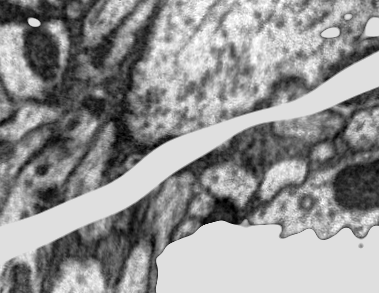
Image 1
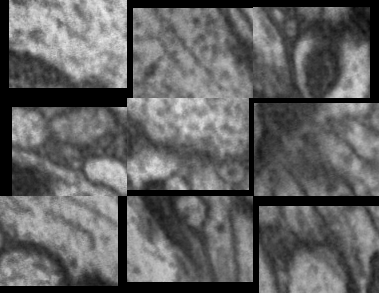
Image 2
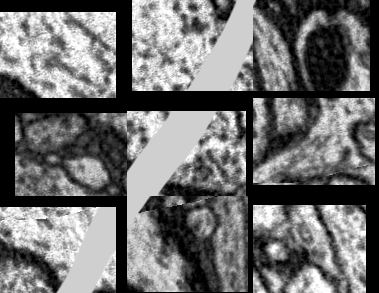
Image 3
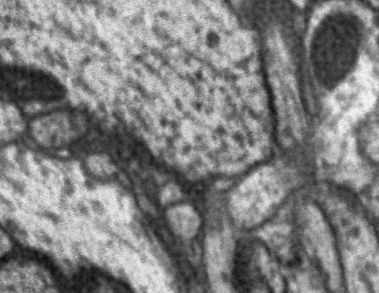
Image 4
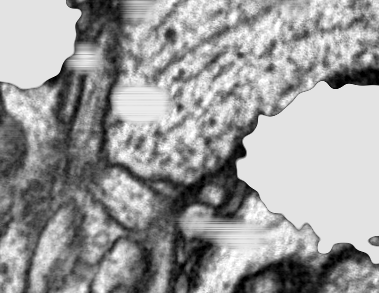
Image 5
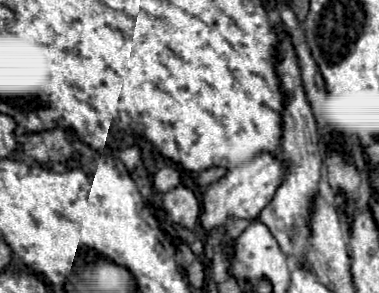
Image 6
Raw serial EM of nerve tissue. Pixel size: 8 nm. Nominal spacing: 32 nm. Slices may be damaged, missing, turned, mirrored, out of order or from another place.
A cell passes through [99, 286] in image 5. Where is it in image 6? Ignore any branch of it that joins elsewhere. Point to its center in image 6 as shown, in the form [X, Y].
[257, 256]

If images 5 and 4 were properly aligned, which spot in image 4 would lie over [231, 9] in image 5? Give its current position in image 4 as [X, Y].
[150, 12]

